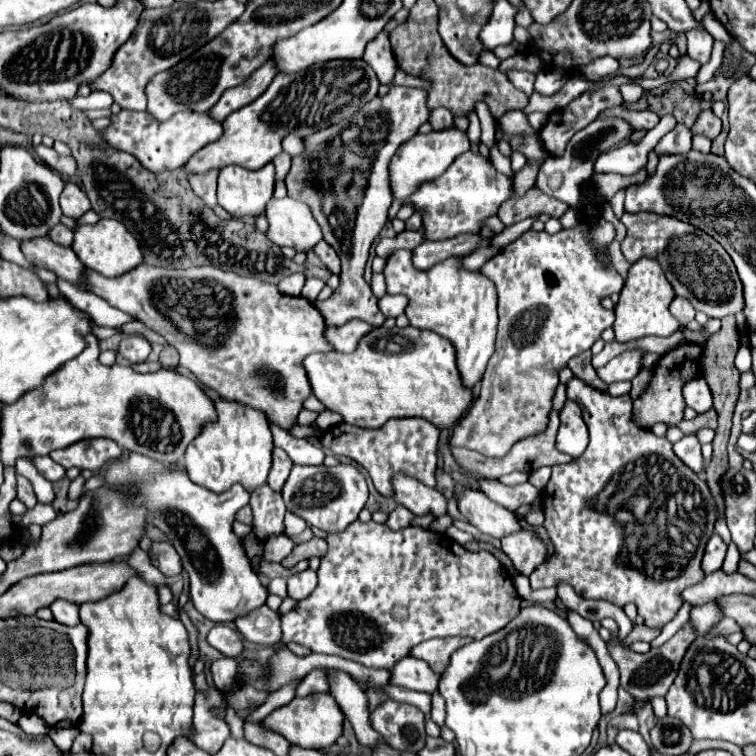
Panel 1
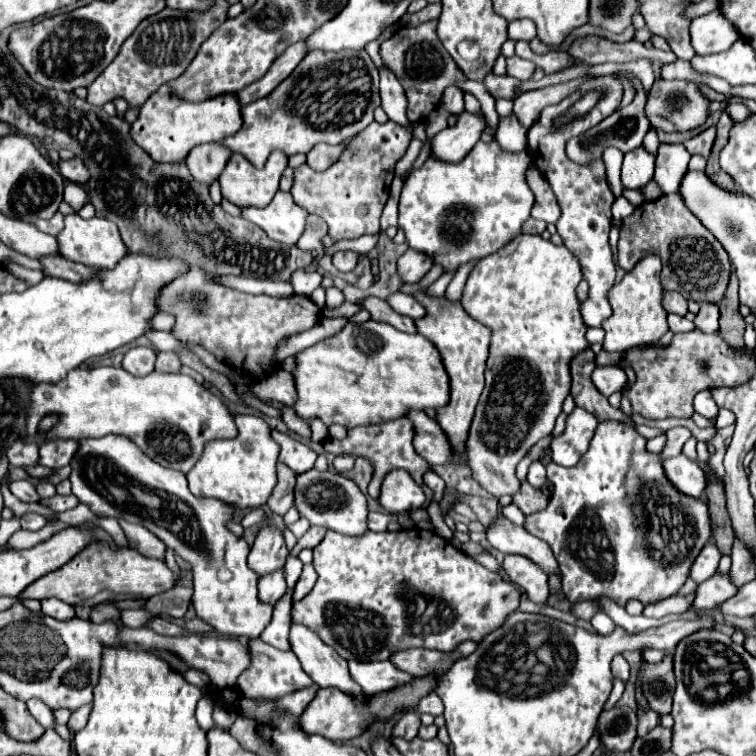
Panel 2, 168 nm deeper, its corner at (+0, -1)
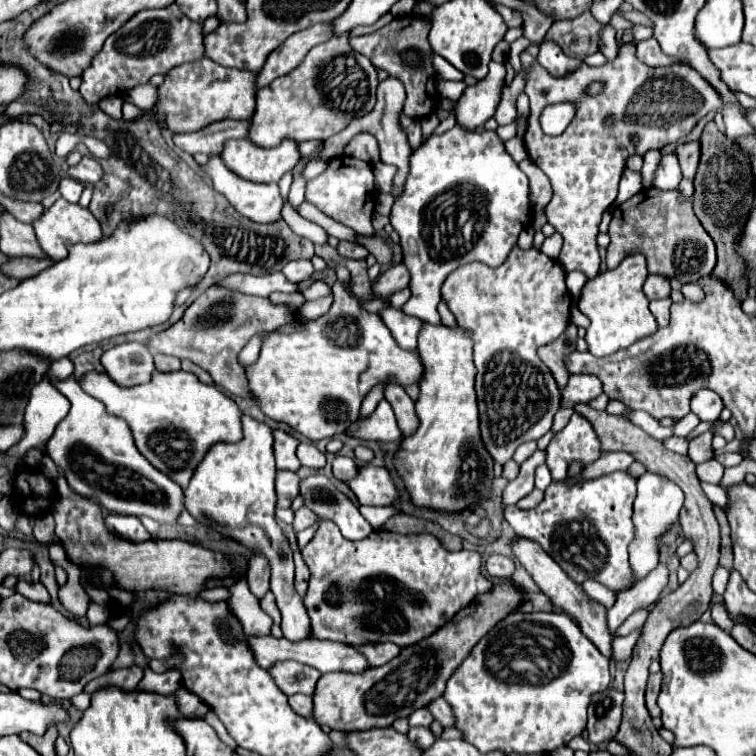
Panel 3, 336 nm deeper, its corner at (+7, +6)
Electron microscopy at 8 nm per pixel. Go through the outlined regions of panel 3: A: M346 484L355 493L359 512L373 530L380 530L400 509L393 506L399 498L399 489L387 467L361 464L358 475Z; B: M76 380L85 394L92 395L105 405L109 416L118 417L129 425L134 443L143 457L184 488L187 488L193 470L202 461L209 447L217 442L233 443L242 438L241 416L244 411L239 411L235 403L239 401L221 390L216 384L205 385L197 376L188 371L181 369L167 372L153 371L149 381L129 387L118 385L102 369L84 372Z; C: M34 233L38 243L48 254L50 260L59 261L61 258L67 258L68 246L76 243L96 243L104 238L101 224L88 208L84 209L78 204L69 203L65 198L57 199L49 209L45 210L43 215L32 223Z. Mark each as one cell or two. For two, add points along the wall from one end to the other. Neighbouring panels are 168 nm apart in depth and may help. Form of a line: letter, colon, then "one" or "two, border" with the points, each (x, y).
A: two, border (391, 504), (375, 505), (359, 505)
B: one
C: one

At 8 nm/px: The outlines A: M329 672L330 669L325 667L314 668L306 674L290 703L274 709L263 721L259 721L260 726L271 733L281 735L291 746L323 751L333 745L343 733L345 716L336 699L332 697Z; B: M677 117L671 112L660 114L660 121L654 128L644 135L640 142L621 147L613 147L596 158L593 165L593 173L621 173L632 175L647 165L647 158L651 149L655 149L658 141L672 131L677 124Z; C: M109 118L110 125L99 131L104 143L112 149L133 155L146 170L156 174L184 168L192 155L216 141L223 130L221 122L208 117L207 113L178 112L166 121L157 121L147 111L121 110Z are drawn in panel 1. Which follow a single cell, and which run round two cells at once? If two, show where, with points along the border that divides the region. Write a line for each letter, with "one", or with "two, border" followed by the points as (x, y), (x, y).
A: two, border (330, 694), (327, 692), (315, 692), (305, 696), (296, 696)
B: one
C: one

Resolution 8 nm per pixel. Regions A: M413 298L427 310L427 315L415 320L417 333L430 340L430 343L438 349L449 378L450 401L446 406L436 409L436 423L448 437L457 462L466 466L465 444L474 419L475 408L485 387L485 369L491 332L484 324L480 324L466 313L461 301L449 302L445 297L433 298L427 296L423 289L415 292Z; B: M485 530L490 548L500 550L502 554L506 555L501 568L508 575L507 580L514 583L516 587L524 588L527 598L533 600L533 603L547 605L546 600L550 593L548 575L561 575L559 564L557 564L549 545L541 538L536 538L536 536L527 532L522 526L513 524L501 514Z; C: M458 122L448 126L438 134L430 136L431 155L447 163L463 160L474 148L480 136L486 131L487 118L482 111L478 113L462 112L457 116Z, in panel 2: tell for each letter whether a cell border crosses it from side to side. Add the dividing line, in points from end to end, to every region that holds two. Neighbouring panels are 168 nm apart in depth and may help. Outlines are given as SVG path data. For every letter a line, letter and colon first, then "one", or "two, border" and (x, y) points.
A: one
B: two, border (506, 555), (511, 553), (524, 555), (547, 575)
C: one

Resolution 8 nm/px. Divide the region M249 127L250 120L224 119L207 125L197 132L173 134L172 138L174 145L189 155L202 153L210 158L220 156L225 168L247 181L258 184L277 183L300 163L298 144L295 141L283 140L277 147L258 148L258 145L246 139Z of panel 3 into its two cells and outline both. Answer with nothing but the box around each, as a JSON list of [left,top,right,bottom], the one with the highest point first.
[[173,119,250,156],[220,139,300,183]]

